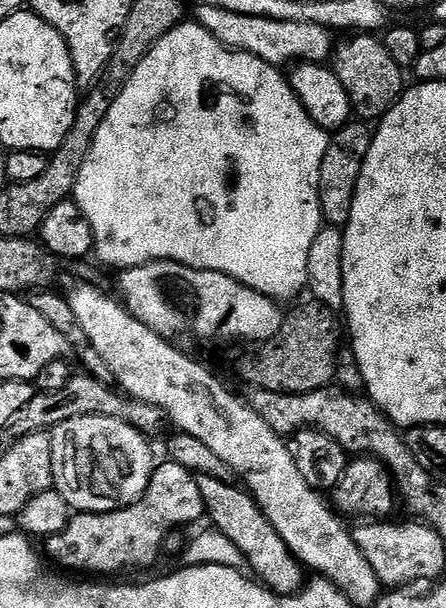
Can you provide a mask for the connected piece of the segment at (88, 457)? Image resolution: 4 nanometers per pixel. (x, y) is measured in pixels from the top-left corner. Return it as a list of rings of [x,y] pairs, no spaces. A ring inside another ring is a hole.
[[[101,416],[70,418],[70,422],[62,422],[57,428],[51,429],[50,435],[52,437],[52,483],[55,491],[60,492],[62,498],[66,498],[69,508],[75,510],[77,513],[113,512],[114,510],[122,510],[131,504],[137,504],[142,498],[142,494],[146,490],[146,486],[152,477],[154,459],[152,460],[152,452],[148,449],[149,441],[138,430],[134,430],[124,420],[119,420],[119,418],[102,418]]]

